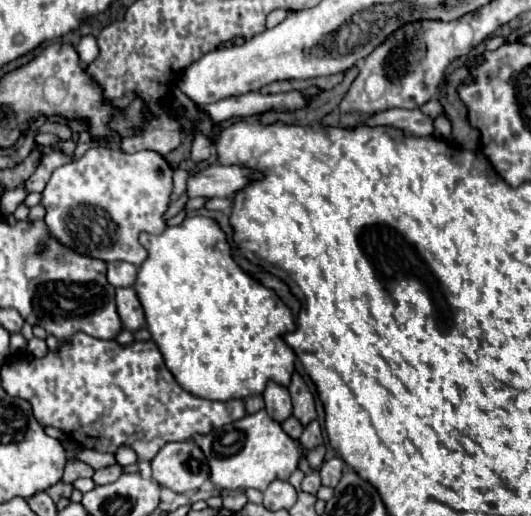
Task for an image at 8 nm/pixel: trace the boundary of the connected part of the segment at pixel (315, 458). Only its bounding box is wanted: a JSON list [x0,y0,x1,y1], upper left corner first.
[306,446,326,469]

